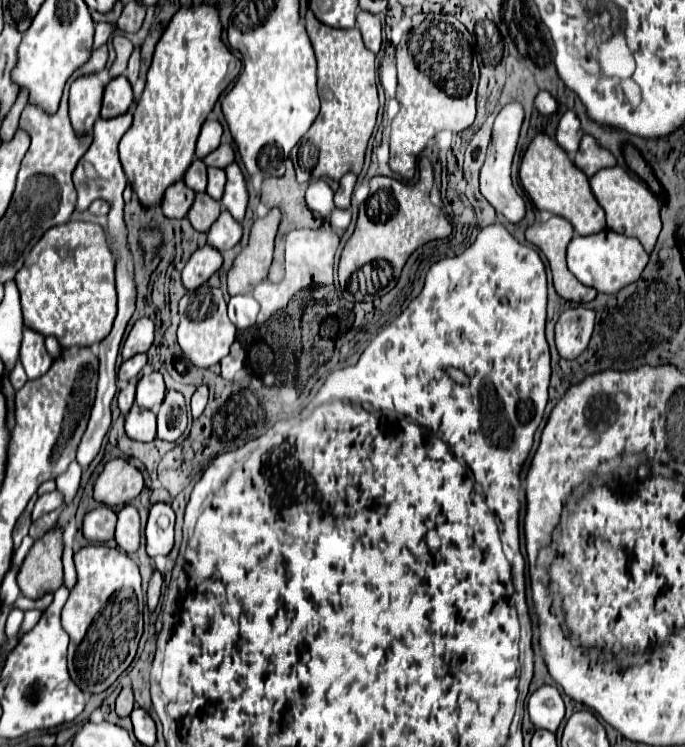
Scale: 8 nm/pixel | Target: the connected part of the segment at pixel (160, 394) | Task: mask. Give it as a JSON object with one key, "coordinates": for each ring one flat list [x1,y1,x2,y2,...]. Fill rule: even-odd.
{"coordinates":[[153,371,149,375,143,375,137,383,137,393,135,393,135,403,145,407,145,409,151,409,151,411,157,411,161,401,165,397,165,383,163,383,163,377,161,373]]}

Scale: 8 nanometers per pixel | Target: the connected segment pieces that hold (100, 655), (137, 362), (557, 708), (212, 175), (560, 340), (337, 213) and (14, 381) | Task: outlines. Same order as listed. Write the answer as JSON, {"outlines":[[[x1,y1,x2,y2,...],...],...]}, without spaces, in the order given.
{"outlines":[[[87,545,79,549,75,553,75,565,77,585,71,589,61,611,61,623,70,639,67,666,71,679,81,691,103,693,131,665,137,653,143,633,141,575,137,563,127,553,107,545]],[[143,353,141,355,135,355,135,357,127,359,127,361,123,361,121,367,119,367,119,371,117,371,117,379,119,381,127,381,131,377,137,377,145,363,147,363,147,355,143,355]],[[543,685,529,697,529,717,535,727,557,731,559,723,563,721,563,715,565,703,557,687]],[[209,167,207,175,209,175,209,183,207,183,207,191,205,193,209,197,213,197,215,201,219,201,221,193,223,193,223,187,225,187,225,171,217,169,217,167]],[[585,307,567,309,555,325,555,347,561,359,577,359,589,345,595,325,595,311]],[[333,209,329,215,329,223,333,229,347,229,351,223,351,211,349,209]],[[19,361,15,363,13,371,9,373,9,379,11,379,11,385,13,385,15,389,21,389,21,387,25,385,25,381,27,381,27,375,25,375,25,371,23,371,23,367,21,367,21,363,19,363]]]}

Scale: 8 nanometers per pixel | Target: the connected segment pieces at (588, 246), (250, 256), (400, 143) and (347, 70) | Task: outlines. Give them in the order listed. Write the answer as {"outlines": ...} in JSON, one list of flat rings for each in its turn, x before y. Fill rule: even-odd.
{"outlines":[[[603,229,595,235,575,235,567,245,567,267,569,271,587,287,597,289,599,293,617,293,625,285,637,281,641,277,641,271,645,269,649,261,649,255,639,245,635,237,627,237,621,233,615,233,611,229]],[[271,209,263,219,255,219,247,247,235,257,233,267,227,273,229,295,251,293,257,283,267,279,279,219,281,219,279,209]],[[405,45,397,47,397,71,399,71,399,87,397,101,399,113,391,123,391,171,411,179,415,175,417,155,425,149,427,141,435,137,443,129,451,129,455,133,467,129,475,119,475,91,477,85,469,85,469,77,461,73,461,77,445,77,445,85,437,85,437,81,429,81,425,73,417,73,413,61,409,61,409,51]],[[313,11,305,13,305,25,317,57,317,89,321,99,321,111,305,133,305,141,319,149,311,179,331,177,339,181,345,173,359,175,363,169,367,141,373,133,379,109,375,55,363,45,357,29,327,27,315,19]]]}

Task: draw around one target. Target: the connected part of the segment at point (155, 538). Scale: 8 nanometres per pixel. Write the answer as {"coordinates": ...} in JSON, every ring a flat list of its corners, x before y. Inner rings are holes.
{"coordinates":[[155,503,149,511,145,527,145,549,149,557,169,555,173,549,173,525,175,513,167,503]]}

